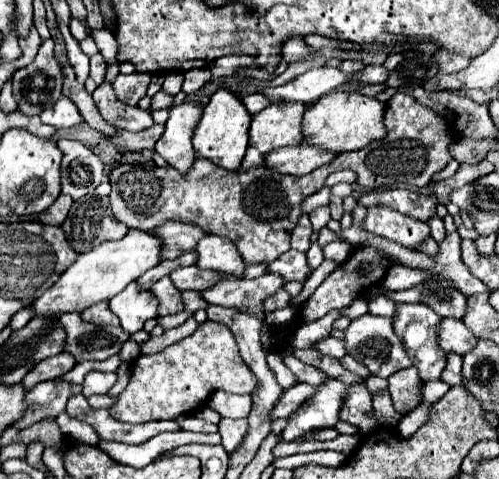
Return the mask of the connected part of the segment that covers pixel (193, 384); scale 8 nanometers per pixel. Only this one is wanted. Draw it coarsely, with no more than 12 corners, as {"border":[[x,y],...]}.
{"border":[[205,321],[139,355],[109,409],[177,419],[215,391],[251,395],[233,333]]}

